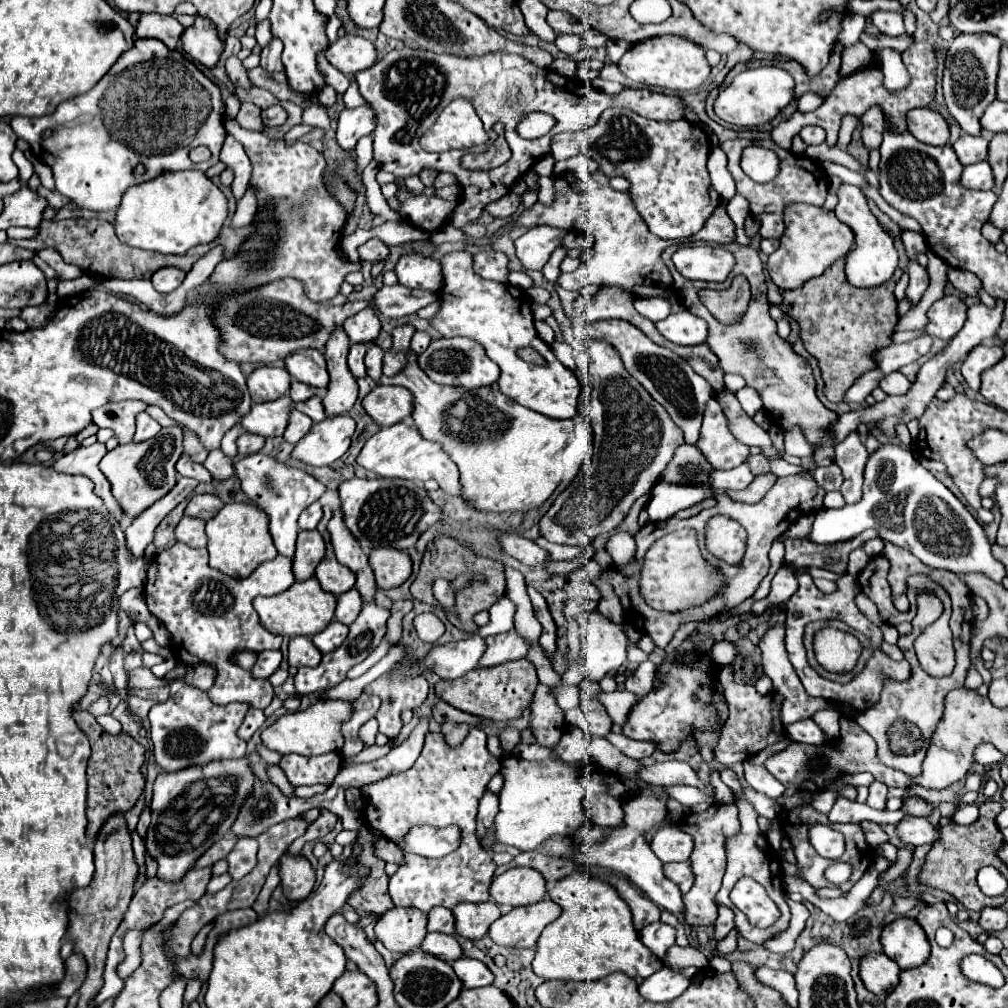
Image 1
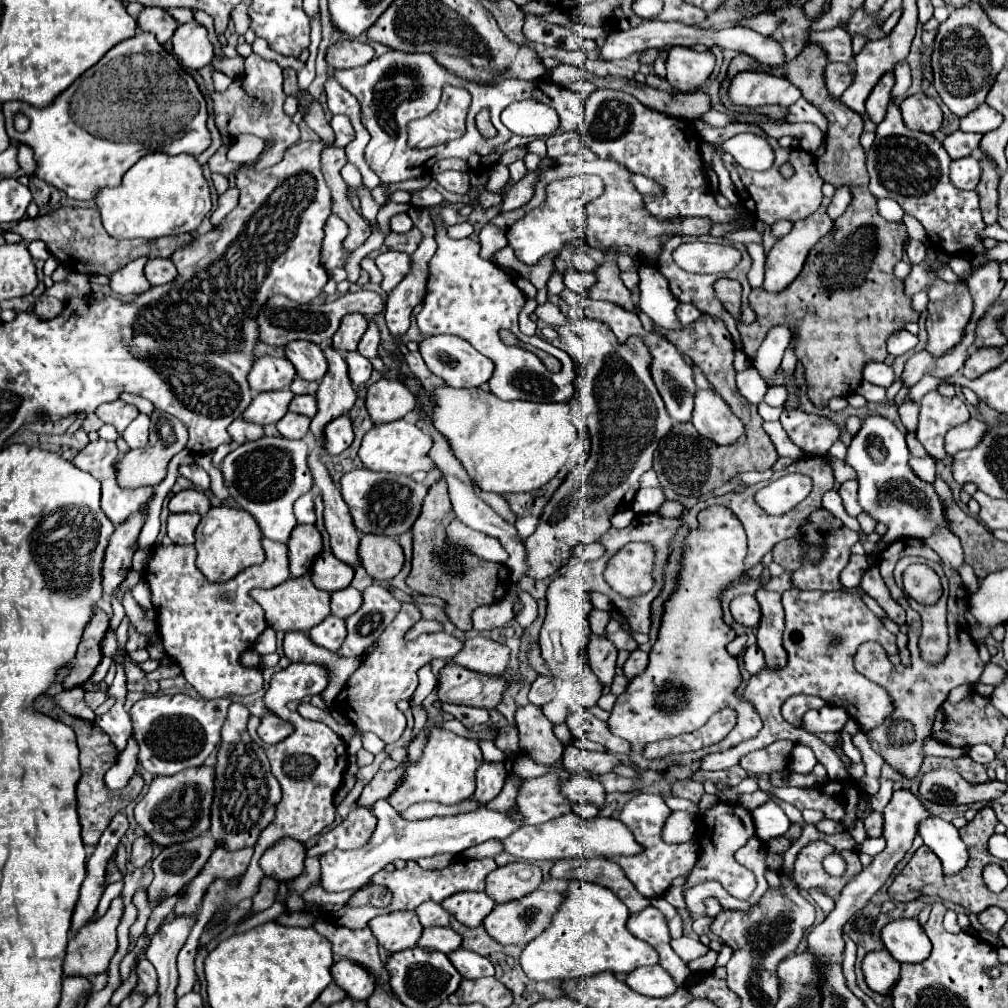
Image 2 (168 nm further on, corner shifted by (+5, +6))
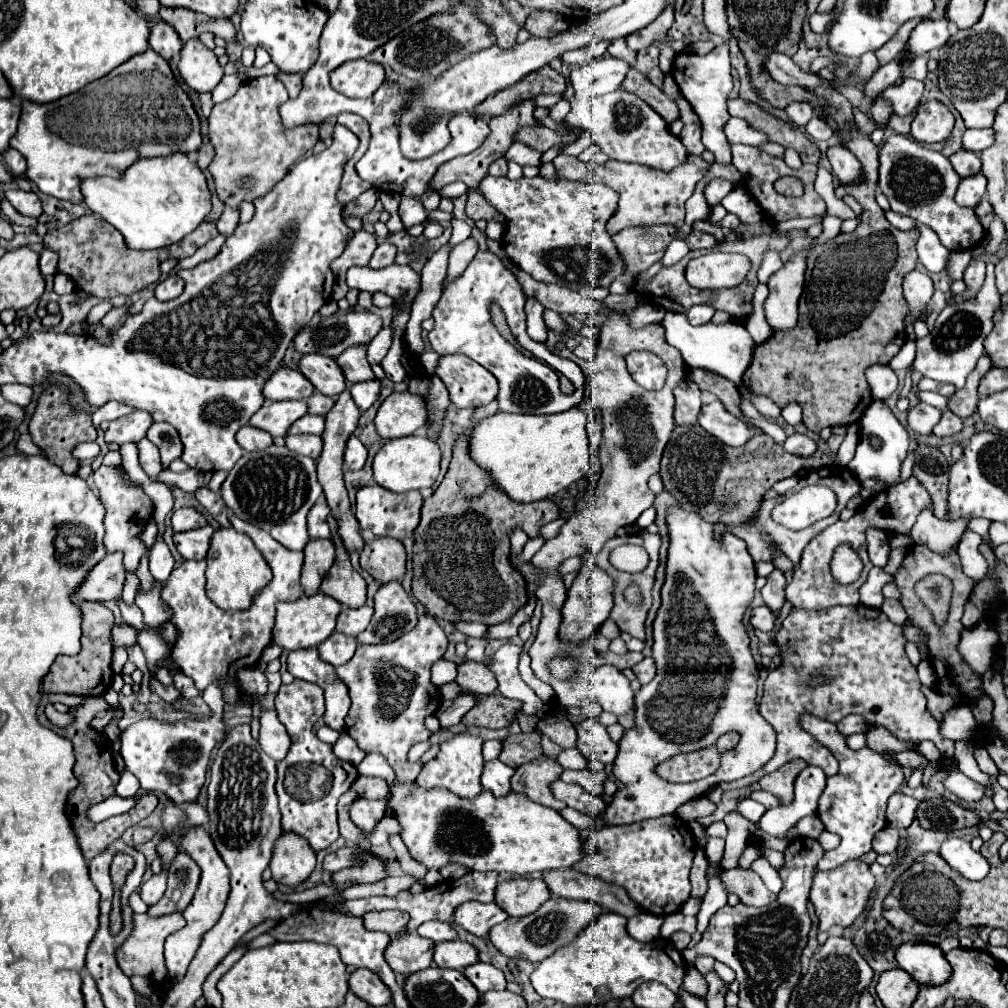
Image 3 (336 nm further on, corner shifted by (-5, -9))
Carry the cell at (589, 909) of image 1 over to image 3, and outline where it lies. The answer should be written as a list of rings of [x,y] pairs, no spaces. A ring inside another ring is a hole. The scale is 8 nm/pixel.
[[[603,912],[597,916],[571,944],[559,948],[553,956],[537,964],[531,974],[535,992],[565,1006],[607,1004],[609,1000],[629,998],[643,982],[657,980],[679,994],[685,976],[685,962],[679,950],[667,940],[659,940],[659,946],[639,942],[627,934],[625,924],[627,920],[615,912]]]

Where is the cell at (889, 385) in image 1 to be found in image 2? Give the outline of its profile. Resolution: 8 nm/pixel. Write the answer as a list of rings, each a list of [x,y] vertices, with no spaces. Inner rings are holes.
[[[867,363],[863,369],[863,381],[869,381],[879,387],[891,387],[895,383],[893,367],[887,363]]]

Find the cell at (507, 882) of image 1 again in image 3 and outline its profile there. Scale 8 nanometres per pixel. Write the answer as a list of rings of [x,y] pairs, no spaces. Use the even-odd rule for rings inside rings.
[[[515,878],[499,882],[495,890],[495,902],[509,916],[527,916],[533,914],[549,898],[549,888],[543,880]]]

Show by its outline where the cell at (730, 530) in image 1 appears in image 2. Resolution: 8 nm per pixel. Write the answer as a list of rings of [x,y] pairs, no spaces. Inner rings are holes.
[[[713,505],[701,511],[699,527],[685,537],[687,555],[679,577],[679,587],[665,603],[665,613],[659,629],[657,643],[649,653],[649,667],[643,675],[629,681],[625,693],[617,697],[617,703],[609,717],[609,729],[631,743],[631,761],[639,769],[667,771],[671,765],[689,765],[703,759],[709,753],[729,749],[745,739],[751,739],[761,729],[761,719],[749,701],[735,695],[741,683],[737,659],[727,653],[727,643],[735,639],[735,631],[723,623],[719,605],[721,589],[743,575],[743,559],[747,555],[745,529],[735,513],[723,505]],[[721,709],[733,709],[737,713],[737,725],[731,733],[709,747],[689,753],[675,753],[655,761],[643,757],[643,747],[667,737],[677,737],[701,729],[711,715]]]

